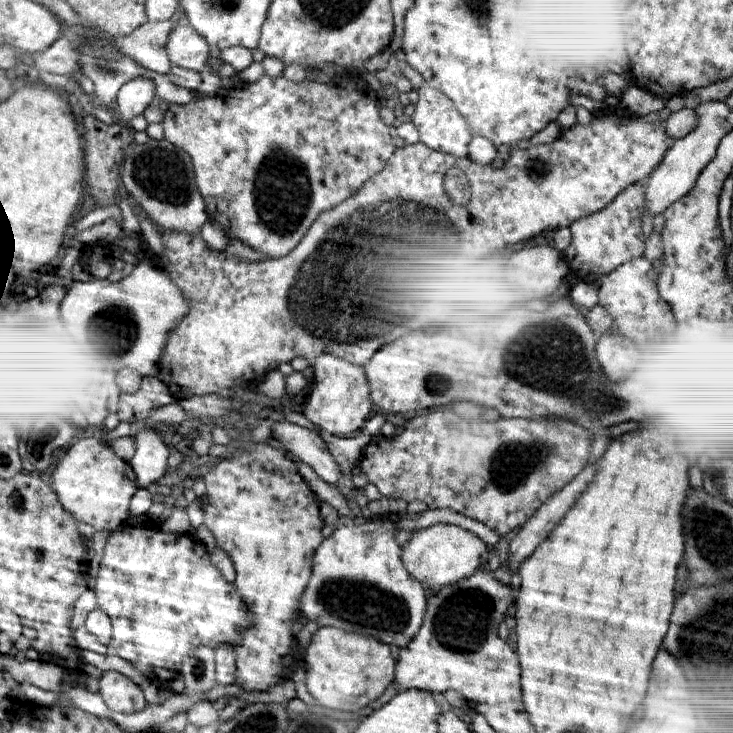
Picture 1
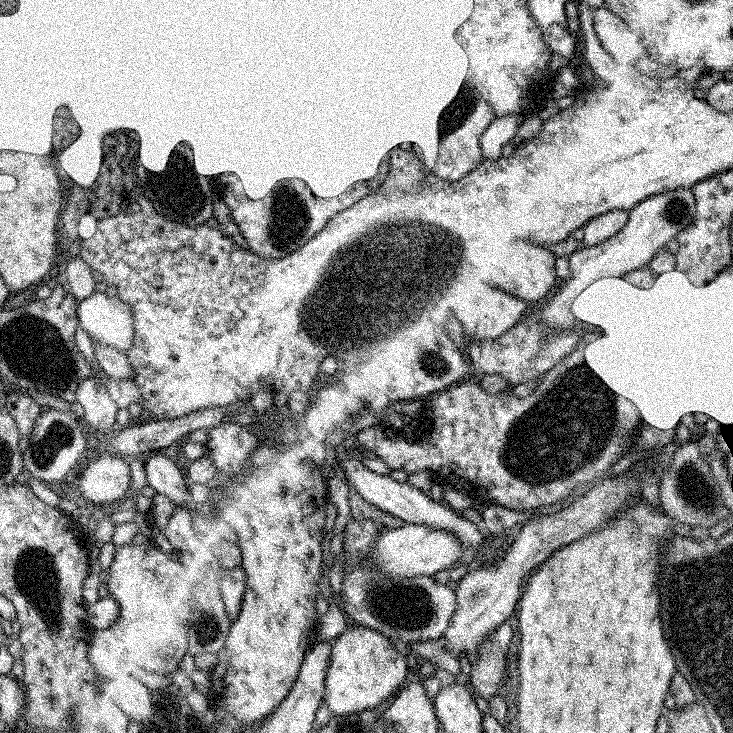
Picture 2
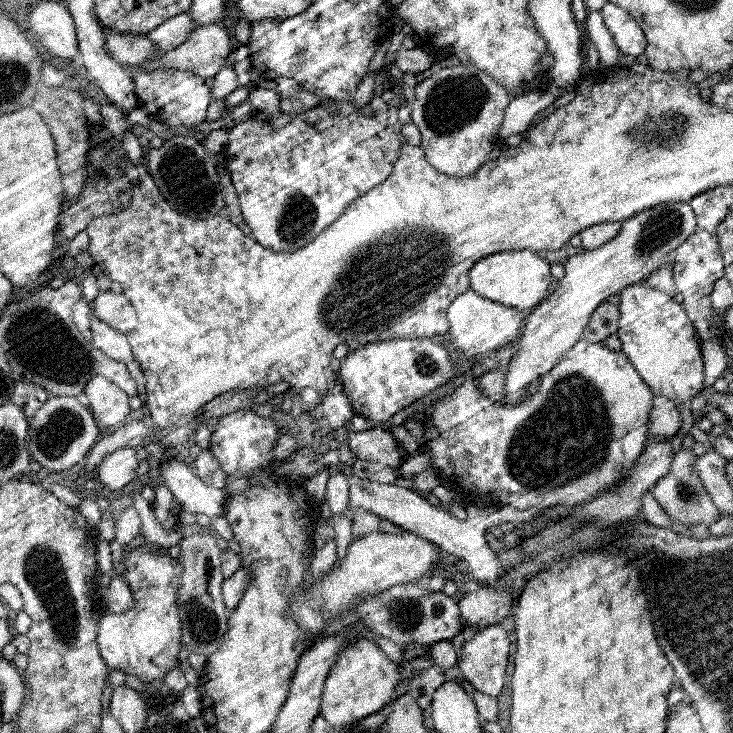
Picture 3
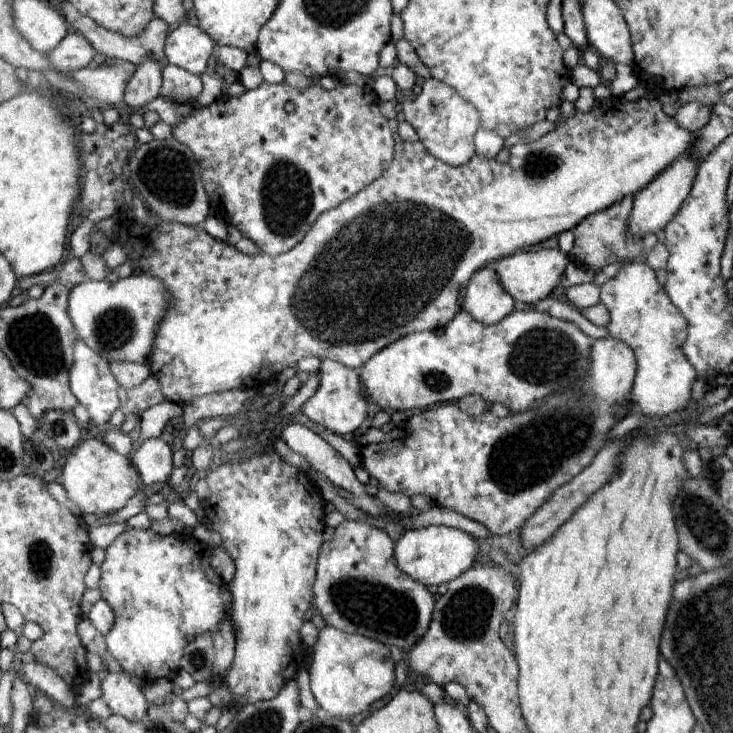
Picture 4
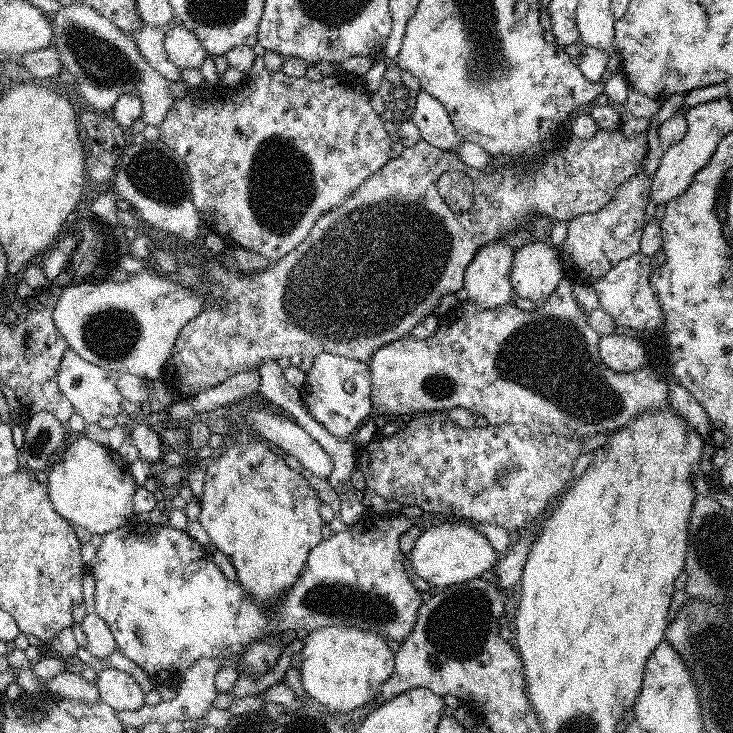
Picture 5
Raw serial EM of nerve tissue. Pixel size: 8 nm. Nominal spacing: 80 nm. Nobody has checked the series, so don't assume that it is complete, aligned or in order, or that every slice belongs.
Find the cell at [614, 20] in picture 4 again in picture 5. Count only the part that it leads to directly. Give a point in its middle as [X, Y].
[595, 20]

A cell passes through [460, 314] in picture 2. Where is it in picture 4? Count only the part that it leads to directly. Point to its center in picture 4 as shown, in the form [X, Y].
[486, 299]

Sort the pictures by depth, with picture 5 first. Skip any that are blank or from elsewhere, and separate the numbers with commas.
5, 1, 4, 2, 3

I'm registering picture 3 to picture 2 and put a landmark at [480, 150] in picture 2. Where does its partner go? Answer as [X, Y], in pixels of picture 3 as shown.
[486, 143]

